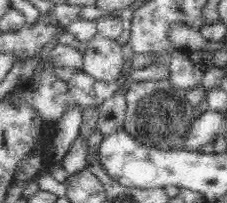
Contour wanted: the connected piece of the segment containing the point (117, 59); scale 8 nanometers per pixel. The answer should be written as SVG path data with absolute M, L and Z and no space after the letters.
M99 33L86 43L83 65L82 71L107 83L124 77L128 67L123 60L121 45Z

